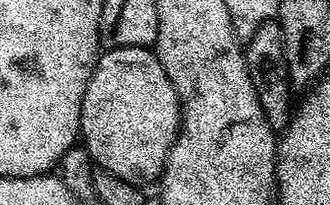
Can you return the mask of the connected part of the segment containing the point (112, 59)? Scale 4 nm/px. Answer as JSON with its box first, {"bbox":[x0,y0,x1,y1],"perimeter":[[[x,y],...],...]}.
{"bbox":[80,48,180,186],"perimeter":[[[109,48],[101,51],[100,59],[96,61],[96,69],[92,71],[90,82],[86,86],[86,94],[82,98],[82,114],[80,115],[80,136],[83,147],[87,148],[89,156],[103,171],[114,174],[126,182],[144,186],[147,180],[159,181],[166,158],[170,154],[170,146],[174,146],[176,135],[180,133],[180,96],[174,90],[170,78],[166,78],[166,70],[162,70],[162,62],[158,62],[155,51],[147,48]]]}

